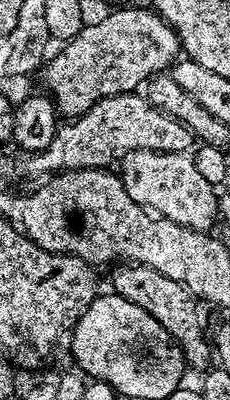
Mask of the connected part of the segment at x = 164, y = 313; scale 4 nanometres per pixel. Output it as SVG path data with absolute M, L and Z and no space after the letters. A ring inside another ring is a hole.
M121 263L114 269L117 270L113 273L112 292L139 307L143 307L143 311L151 314L174 342L179 341L177 345L180 354L182 351L186 363L191 368L199 371L199 373L208 370L213 361L213 347L210 340L208 343L201 329L197 315L197 308L199 307L190 293L175 280L168 279L165 275L159 275L157 271L147 268L145 265Z

